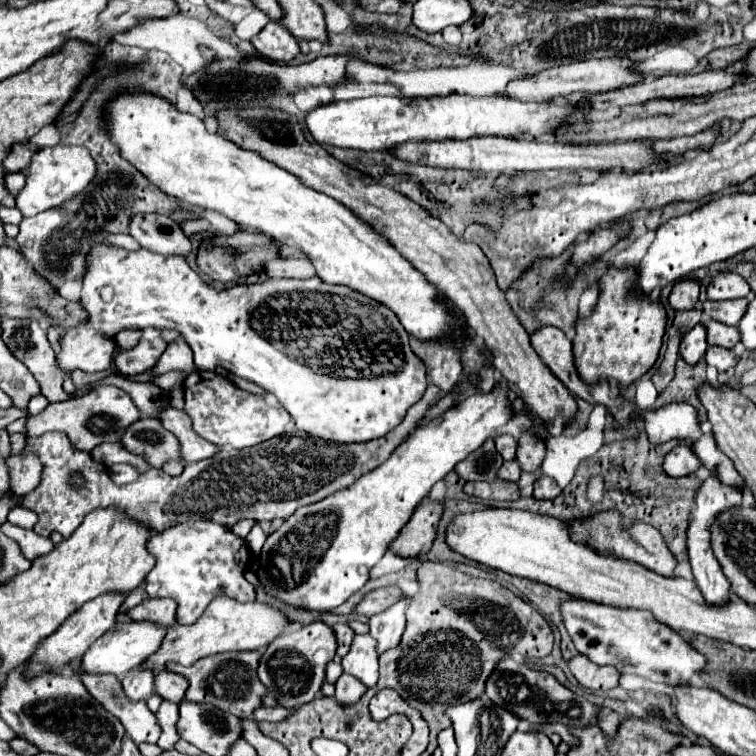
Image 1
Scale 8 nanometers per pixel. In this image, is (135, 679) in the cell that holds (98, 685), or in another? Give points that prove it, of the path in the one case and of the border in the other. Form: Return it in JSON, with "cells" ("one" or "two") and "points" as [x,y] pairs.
{"cells":"two","points":[[120,678],[122,688],[124,689],[124,692],[126,693],[128,700],[133,701],[133,703],[146,701]]}

